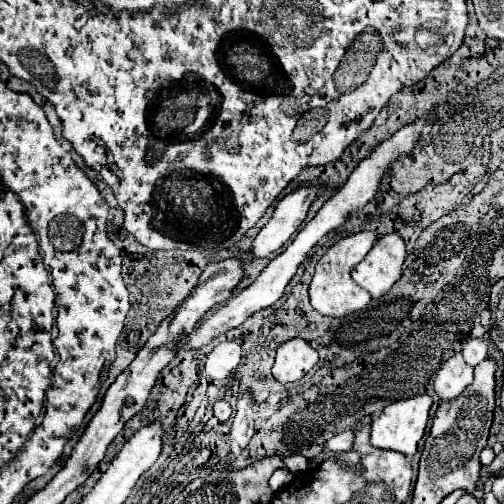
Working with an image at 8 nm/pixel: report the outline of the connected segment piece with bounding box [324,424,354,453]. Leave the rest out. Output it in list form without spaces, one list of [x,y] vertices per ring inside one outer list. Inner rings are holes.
[[[353,424],[350,425],[350,429],[346,431],[340,431],[338,435],[334,435],[332,439],[328,439],[324,443],[324,451],[348,451],[350,449],[350,443],[354,441],[354,428]]]

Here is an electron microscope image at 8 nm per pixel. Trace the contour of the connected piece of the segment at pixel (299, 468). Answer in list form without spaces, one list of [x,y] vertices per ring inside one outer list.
[[[290,455],[284,459],[284,465],[292,471],[292,473],[302,473],[308,469],[308,459],[302,455]]]

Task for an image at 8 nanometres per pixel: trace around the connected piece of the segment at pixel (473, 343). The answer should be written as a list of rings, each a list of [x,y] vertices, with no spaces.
[[[470,339],[466,341],[464,349],[462,349],[462,355],[464,355],[464,361],[472,367],[476,367],[478,363],[482,363],[486,359],[486,351],[488,351],[488,341],[486,339]]]

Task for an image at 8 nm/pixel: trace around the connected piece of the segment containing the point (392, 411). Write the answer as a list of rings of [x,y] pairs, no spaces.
[[[416,395],[390,403],[382,415],[372,421],[370,443],[378,449],[390,449],[412,457],[424,435],[430,407],[432,397],[428,395]]]

